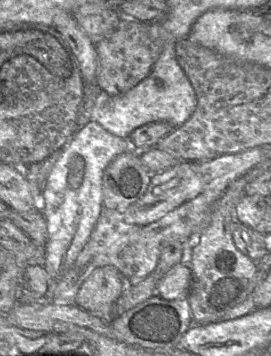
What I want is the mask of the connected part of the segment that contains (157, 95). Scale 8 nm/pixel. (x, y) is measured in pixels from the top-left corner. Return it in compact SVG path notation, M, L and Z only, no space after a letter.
M158 21L148 22L149 34L161 52L150 74L131 90L110 96L102 91L95 103L91 120L115 136L126 138L134 130L156 121L170 123L174 129L183 125L197 106L195 90L176 56L177 41Z

